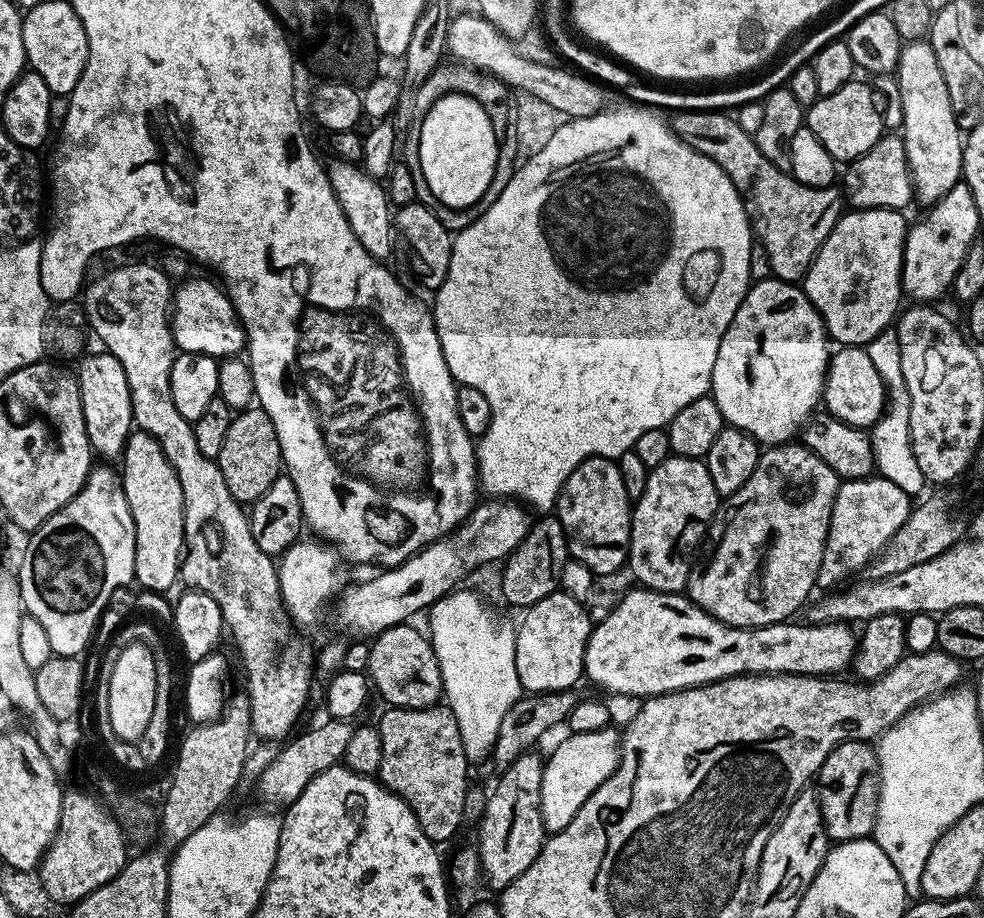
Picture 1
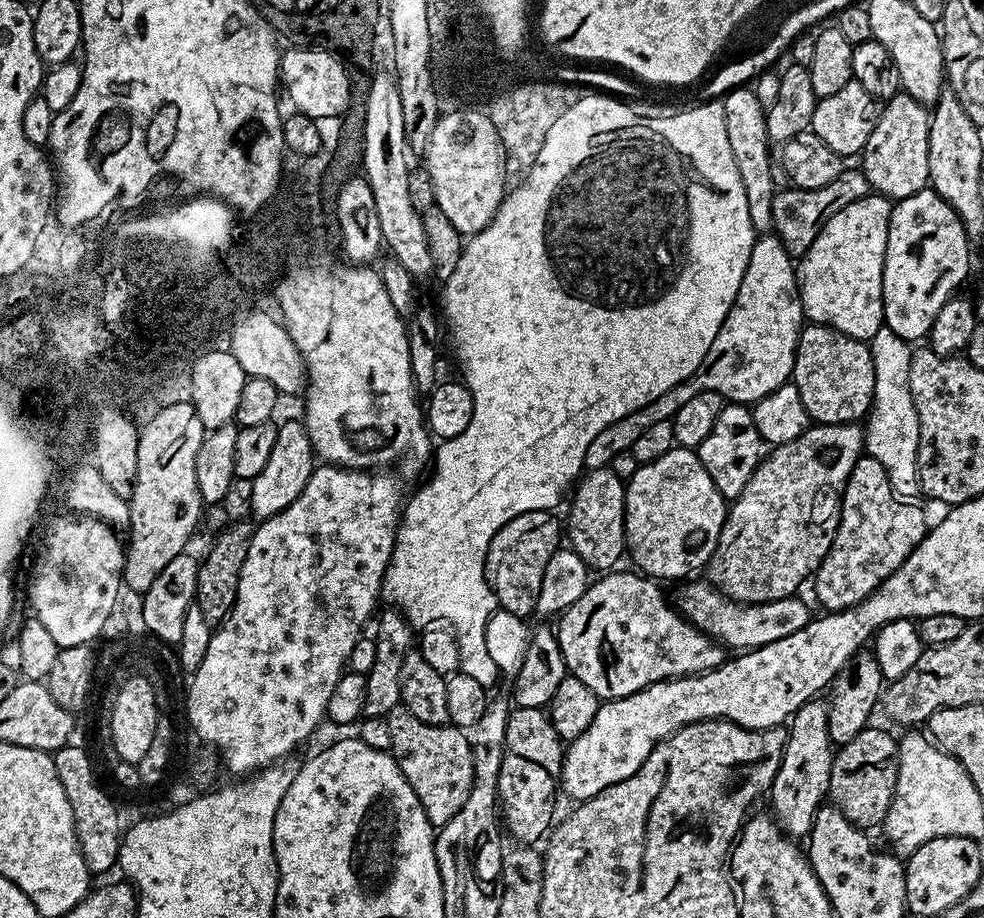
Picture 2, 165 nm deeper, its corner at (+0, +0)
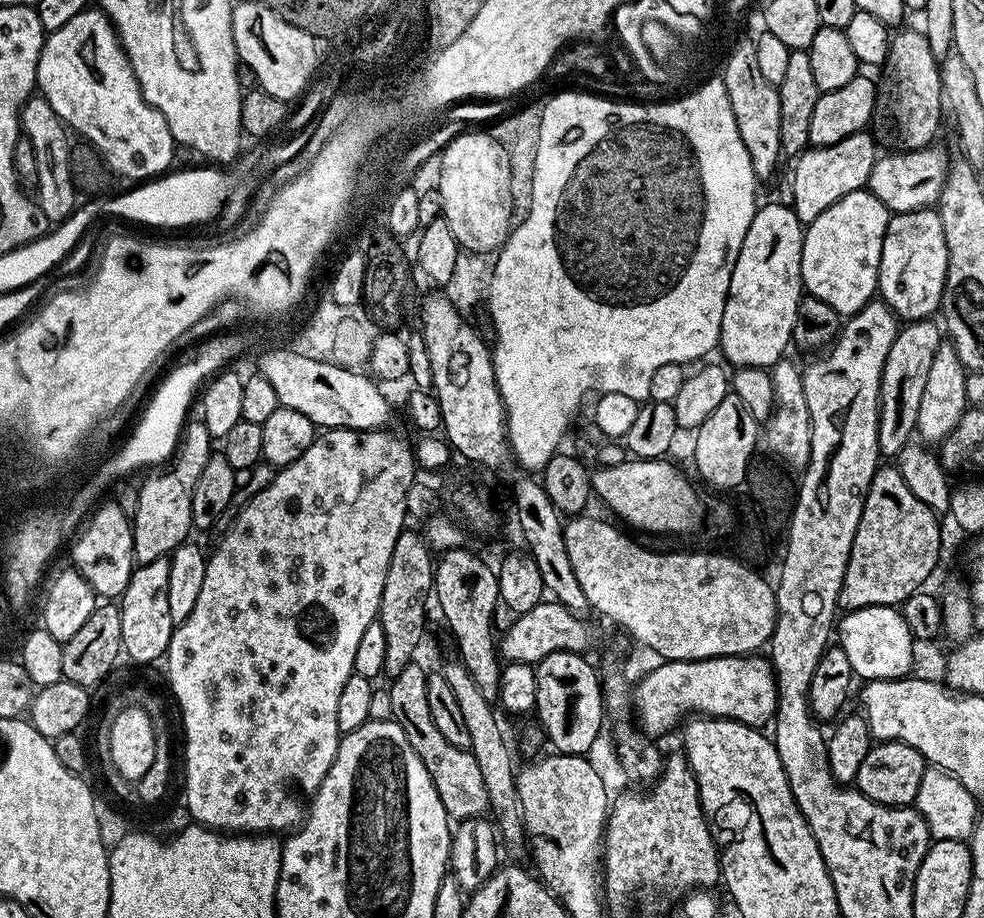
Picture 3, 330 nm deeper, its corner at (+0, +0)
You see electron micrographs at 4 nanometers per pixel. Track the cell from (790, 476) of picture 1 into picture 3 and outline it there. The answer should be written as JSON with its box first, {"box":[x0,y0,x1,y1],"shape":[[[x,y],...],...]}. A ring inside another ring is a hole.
{"box":[878,319,942,457],"shape":[[[935,319],[914,320],[905,323],[886,354],[886,366],[880,383],[880,433],[878,442],[880,451],[885,457],[899,457],[900,452],[913,439],[918,422],[918,405],[926,391],[926,377],[934,363],[934,353],[942,342],[942,328]]]}

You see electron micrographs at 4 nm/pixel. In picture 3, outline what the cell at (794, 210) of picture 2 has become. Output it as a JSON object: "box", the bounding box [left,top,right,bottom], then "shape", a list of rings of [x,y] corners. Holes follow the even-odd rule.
{"box":[867,146,950,214],"shape":[[[929,146],[918,151],[906,152],[892,150],[887,154],[877,155],[874,166],[870,170],[867,191],[872,192],[874,198],[882,201],[892,214],[913,212],[916,209],[935,205],[939,201],[950,163],[949,156],[947,157],[942,149],[936,147]]]}

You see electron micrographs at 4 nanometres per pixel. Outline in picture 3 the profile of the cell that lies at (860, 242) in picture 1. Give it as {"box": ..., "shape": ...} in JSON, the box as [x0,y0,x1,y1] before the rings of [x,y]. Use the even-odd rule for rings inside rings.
{"box":[800,190,890,318],"shape":[[[867,190],[846,194],[834,206],[822,210],[814,222],[804,228],[802,242],[802,266],[800,282],[803,291],[814,298],[822,298],[826,306],[834,306],[841,318],[852,316],[866,306],[877,295],[879,282],[879,260],[882,258],[883,238],[886,234],[890,213],[885,204]]]}

